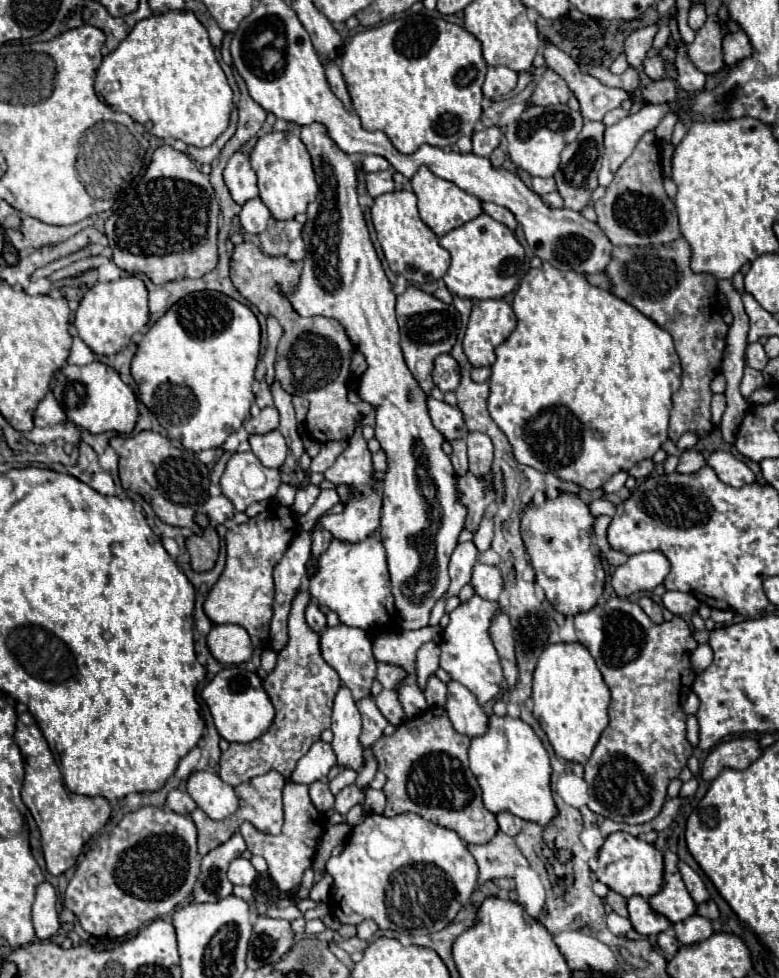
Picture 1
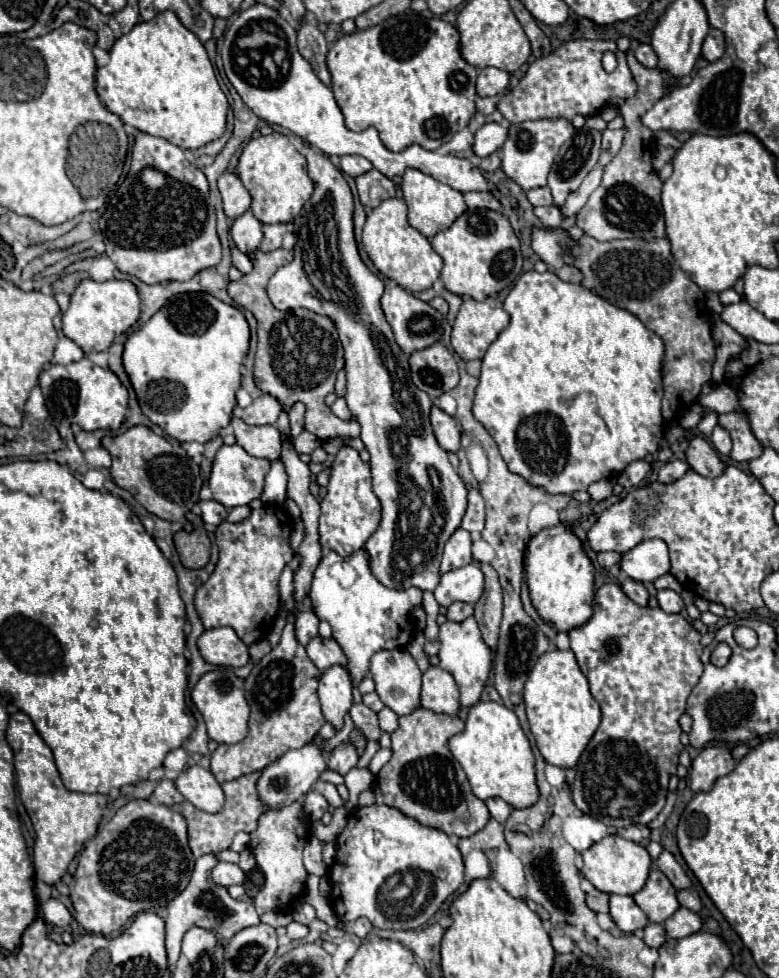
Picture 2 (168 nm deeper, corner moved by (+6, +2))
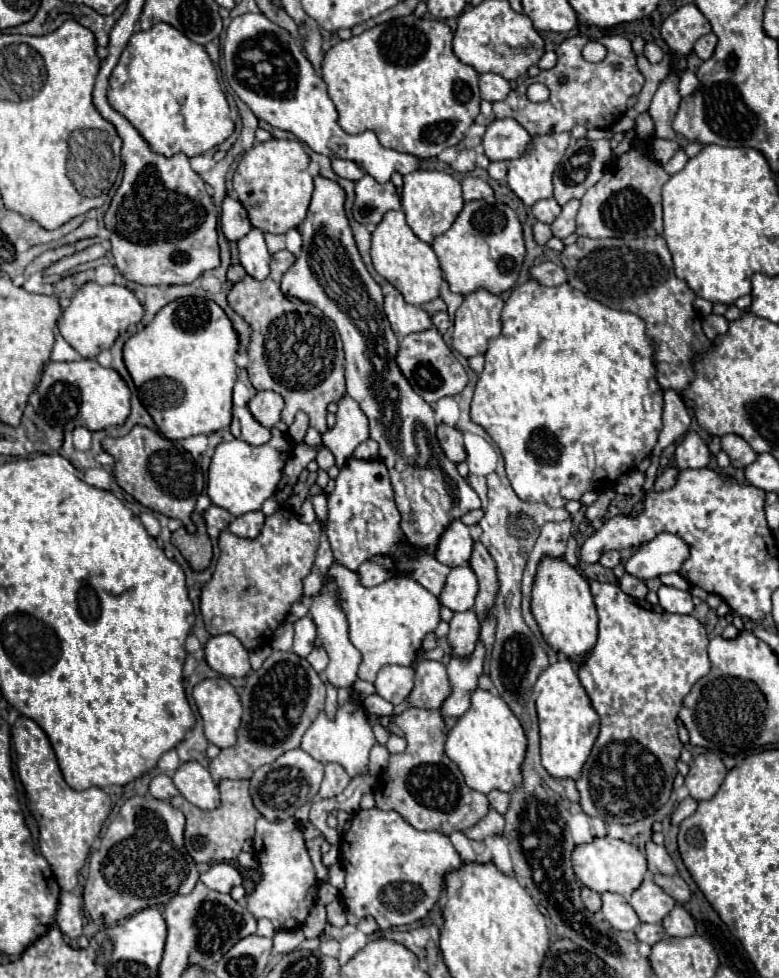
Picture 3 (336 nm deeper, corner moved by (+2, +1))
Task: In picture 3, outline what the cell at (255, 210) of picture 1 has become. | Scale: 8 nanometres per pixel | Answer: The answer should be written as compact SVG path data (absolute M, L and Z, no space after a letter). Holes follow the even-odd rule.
M252 227L250 233L238 241L238 253L240 253L240 263L248 275L252 275L254 279L268 277L270 253L266 249L264 233L260 229Z

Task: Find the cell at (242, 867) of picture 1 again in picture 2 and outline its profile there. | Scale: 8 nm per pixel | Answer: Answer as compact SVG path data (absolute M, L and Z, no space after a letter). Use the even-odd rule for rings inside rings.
M218 862L212 868L212 880L220 886L232 886L232 884L242 884L244 882L244 872L240 870L238 864L228 864L228 862Z

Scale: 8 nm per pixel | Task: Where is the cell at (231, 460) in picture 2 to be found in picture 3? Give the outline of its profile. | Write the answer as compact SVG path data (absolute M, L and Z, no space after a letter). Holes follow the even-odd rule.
M272 429L272 439L266 445L252 447L240 439L230 443L222 441L212 457L210 471L208 471L208 495L210 499L226 509L232 517L240 517L244 513L256 511L262 503L272 497L276 483L280 481L282 467L292 453L292 441L280 429Z

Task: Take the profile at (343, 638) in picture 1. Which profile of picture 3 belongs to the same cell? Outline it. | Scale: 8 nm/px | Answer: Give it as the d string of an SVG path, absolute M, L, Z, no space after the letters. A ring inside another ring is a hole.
M314 647L306 659L318 673L322 673L326 669L326 663L328 663L328 653L324 647Z

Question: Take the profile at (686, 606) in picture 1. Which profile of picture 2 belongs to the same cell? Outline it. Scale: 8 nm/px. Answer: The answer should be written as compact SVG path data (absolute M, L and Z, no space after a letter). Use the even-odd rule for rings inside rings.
M660 590L658 592L658 604L668 614L678 614L684 610L684 600L674 590Z

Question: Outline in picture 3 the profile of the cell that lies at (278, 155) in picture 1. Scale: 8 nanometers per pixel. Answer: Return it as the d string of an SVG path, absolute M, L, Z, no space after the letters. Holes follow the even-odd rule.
M270 139L244 153L234 173L234 189L254 227L264 233L286 233L304 221L314 191L312 175L306 169L308 163L310 157L302 145L286 139Z

